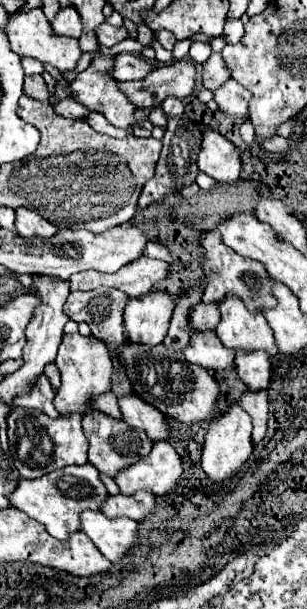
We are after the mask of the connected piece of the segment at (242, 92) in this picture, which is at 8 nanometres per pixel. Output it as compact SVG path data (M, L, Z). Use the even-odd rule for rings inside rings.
M229 79L227 83L223 83L223 87L219 87L219 91L215 91L215 101L219 109L243 121L249 117L247 113L249 99L251 99L251 93L241 83L235 83L235 79Z

